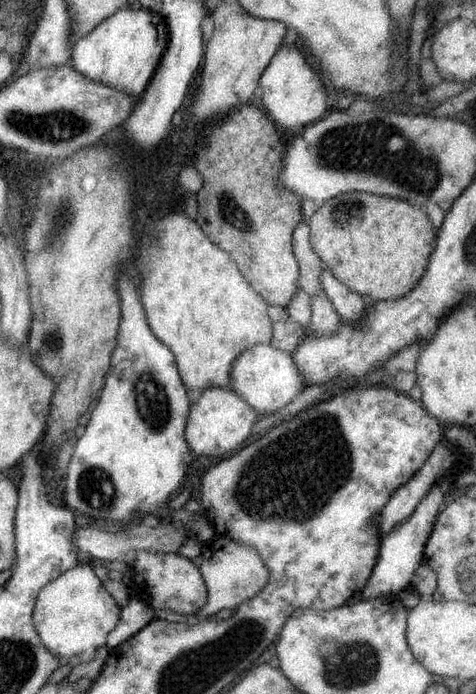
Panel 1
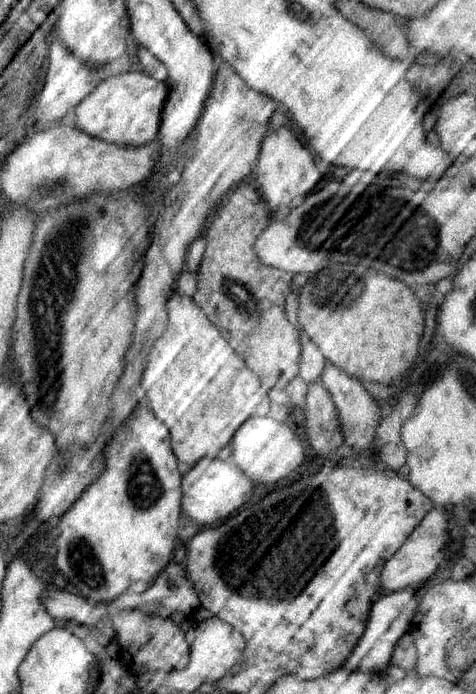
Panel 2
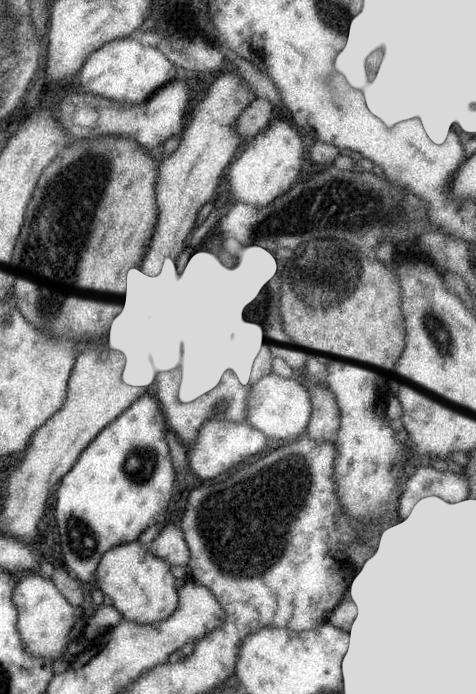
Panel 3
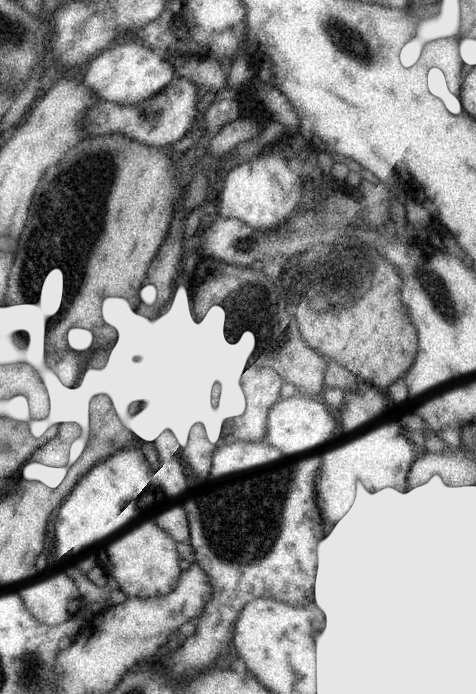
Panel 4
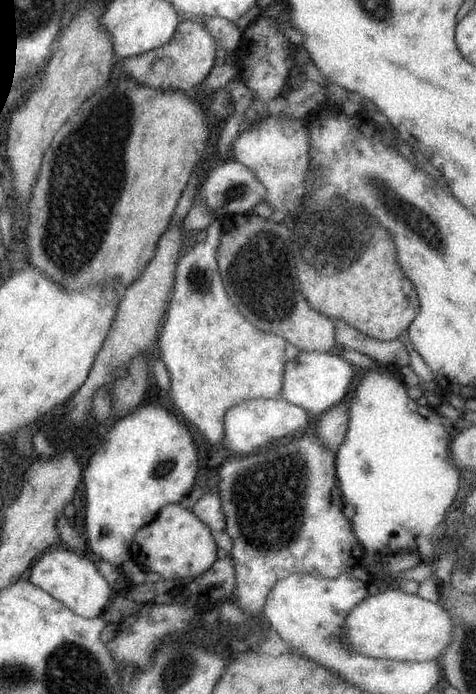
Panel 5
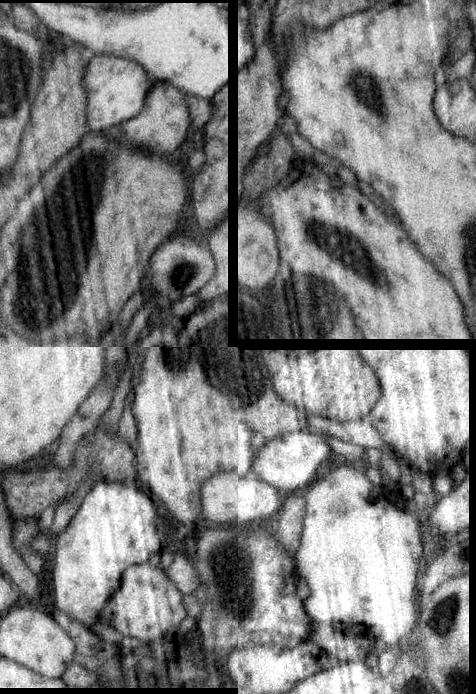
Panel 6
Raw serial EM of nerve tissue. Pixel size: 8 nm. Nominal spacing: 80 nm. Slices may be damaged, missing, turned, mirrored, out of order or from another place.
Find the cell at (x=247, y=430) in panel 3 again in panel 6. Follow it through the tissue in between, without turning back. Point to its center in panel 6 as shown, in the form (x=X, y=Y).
(x=226, y=497)

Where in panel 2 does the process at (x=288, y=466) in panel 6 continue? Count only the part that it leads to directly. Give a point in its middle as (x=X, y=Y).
(x=265, y=451)

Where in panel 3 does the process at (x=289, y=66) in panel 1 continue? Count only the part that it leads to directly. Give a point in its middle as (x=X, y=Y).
(x=270, y=164)

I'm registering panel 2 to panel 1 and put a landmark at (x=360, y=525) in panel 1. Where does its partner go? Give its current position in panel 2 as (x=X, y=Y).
(x=346, y=598)

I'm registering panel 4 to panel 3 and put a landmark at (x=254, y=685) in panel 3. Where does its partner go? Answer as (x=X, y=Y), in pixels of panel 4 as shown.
(x=256, y=669)

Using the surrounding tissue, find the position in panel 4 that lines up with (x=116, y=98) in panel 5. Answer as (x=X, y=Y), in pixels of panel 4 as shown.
(x=106, y=144)

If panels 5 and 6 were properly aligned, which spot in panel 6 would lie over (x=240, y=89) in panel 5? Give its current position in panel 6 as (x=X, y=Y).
(x=206, y=163)

